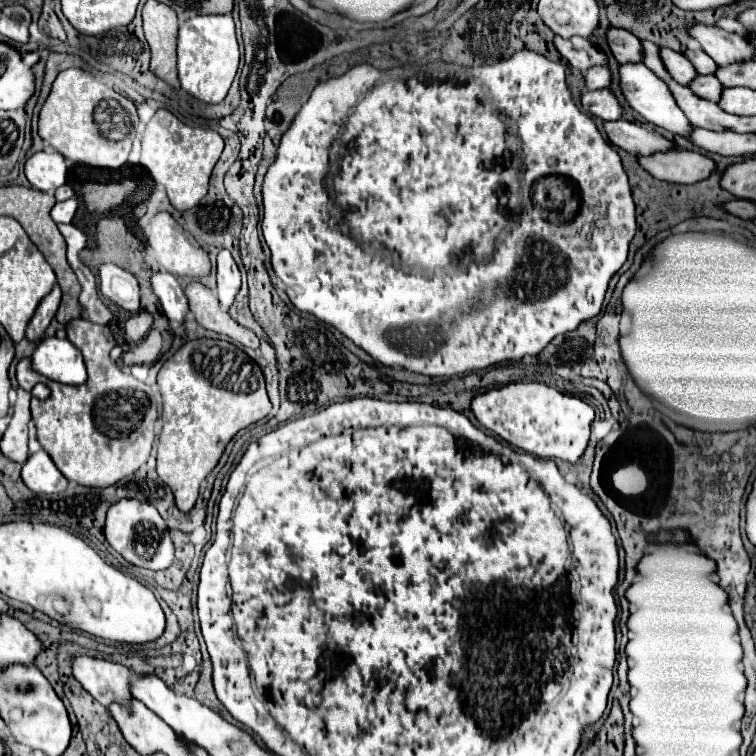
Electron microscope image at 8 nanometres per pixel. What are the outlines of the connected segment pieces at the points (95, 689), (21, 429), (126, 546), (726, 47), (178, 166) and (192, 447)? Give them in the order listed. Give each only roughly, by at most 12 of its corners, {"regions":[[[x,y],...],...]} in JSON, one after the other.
{"regions":[[[85,654],[73,678],[103,706],[129,704],[129,670]],[[17,388],[1,452],[13,462],[27,460],[31,394]],[[139,500],[107,512],[107,542],[129,562],[165,570],[173,542]],[[701,22],[687,34],[719,64],[751,60],[743,36]],[[157,110],[141,164],[177,210],[193,208],[221,152],[215,130]],[[225,340],[183,344],[159,370],[157,474],[177,508],[271,402]]]}

